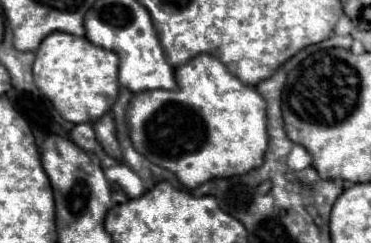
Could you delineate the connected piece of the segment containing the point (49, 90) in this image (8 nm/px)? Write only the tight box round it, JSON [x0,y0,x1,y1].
[34,33,118,123]

